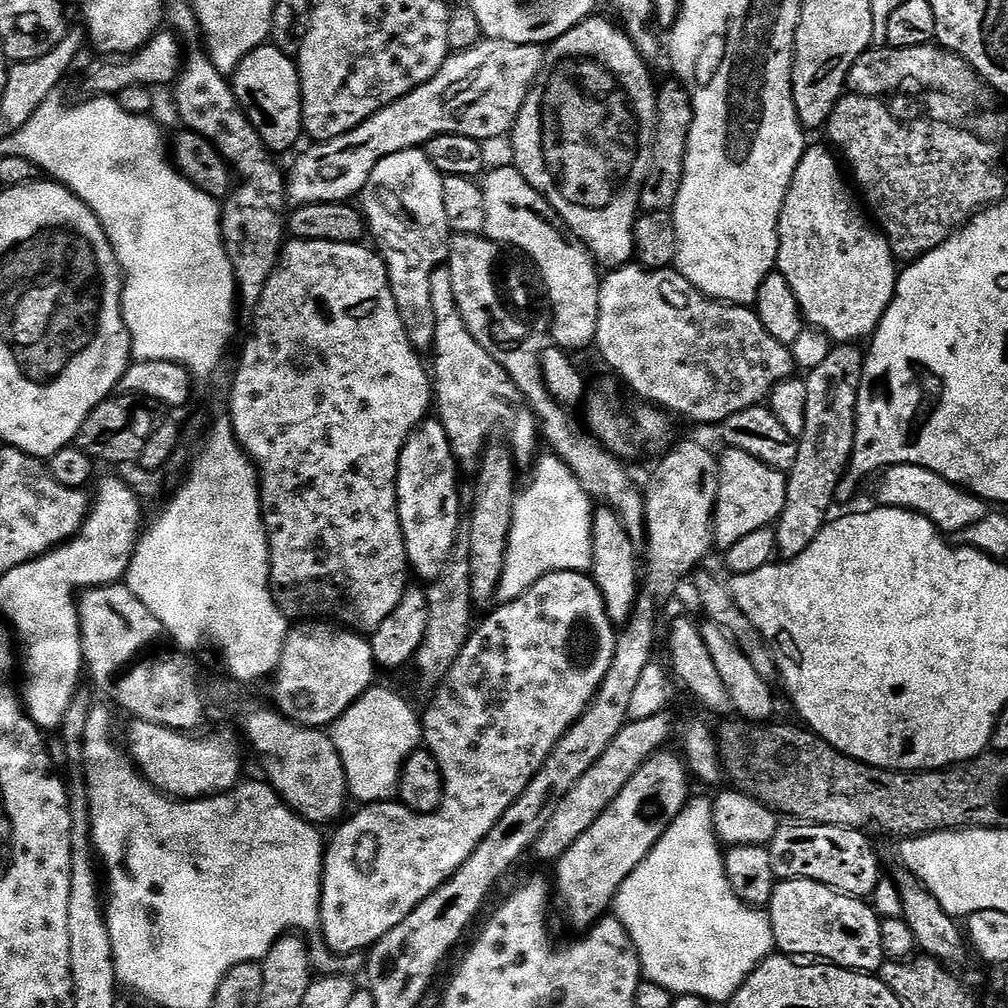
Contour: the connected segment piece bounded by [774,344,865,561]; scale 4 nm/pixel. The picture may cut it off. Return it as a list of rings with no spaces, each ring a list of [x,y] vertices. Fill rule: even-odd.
[[[856,344],[835,345],[828,357],[805,377],[806,430],[798,438],[798,457],[786,474],[786,505],[774,525],[775,551],[781,561],[793,560],[814,542],[824,525],[837,486],[851,465],[856,437],[857,394],[864,373],[863,349]]]

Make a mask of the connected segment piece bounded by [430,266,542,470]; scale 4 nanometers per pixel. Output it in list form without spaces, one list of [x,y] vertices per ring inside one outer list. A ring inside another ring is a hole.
[[[441,266],[434,270],[430,282],[430,303],[434,306],[434,342],[430,349],[430,372],[434,377],[434,412],[446,430],[446,438],[457,461],[469,470],[479,465],[481,455],[495,432],[504,432],[503,439],[512,450],[517,465],[531,465],[537,459],[536,447],[542,437],[532,407],[526,402],[522,390],[514,386],[510,374],[474,342],[474,334],[466,330],[458,302],[454,302],[454,286],[450,283],[450,270]]]

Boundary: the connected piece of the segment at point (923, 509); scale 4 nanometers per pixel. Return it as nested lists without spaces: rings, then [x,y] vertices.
[[[896,464],[893,468],[887,469],[880,478],[876,496],[880,499],[877,501],[883,507],[905,508],[907,512],[916,512],[920,516],[925,516],[930,522],[934,522],[934,526],[944,534],[953,534],[964,530],[966,526],[973,526],[990,513],[989,505],[979,496],[965,492],[955,484],[946,482],[946,478],[942,478],[922,466]]]

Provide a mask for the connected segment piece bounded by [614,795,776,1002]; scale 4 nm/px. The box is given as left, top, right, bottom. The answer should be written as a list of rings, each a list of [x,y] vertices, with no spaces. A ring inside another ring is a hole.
[[[693,795],[689,799],[688,805],[678,814],[678,818],[674,818],[674,822],[668,827],[666,834],[662,834],[662,838],[656,841],[650,854],[646,854],[646,858],[642,858],[642,862],[633,870],[630,878],[626,878],[626,882],[622,882],[614,901],[614,915],[622,922],[626,934],[630,934],[630,938],[634,942],[644,980],[652,980],[676,996],[700,996],[709,1002],[715,1002],[715,1000],[727,1002],[743,986],[744,981],[755,970],[757,964],[768,959],[776,939],[772,923],[768,920],[767,911],[748,907],[736,897],[734,890],[730,890],[730,882],[726,878],[726,870],[724,869],[722,847],[720,848],[720,844],[716,840],[719,839],[717,833],[712,830],[712,800],[709,797]]]

